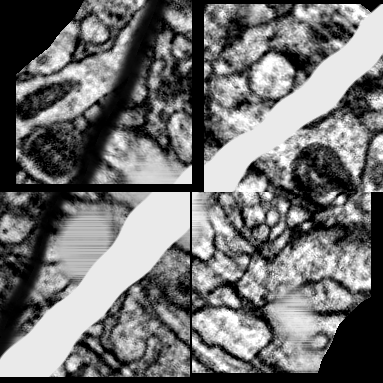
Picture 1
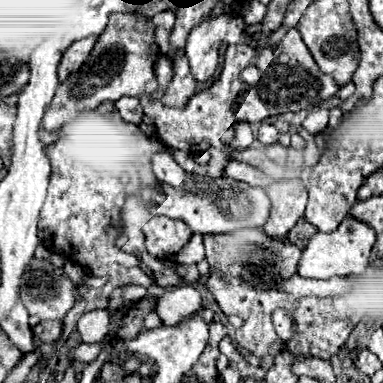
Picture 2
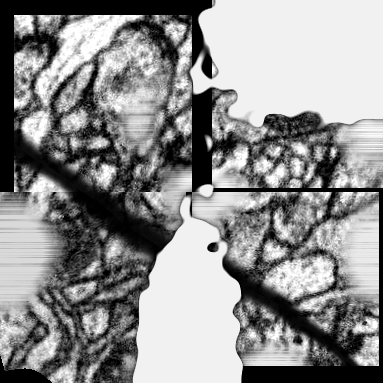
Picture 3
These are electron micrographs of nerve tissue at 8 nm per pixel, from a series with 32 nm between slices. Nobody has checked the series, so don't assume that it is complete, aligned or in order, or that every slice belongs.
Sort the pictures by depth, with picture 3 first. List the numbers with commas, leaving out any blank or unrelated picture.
3, 1, 2

